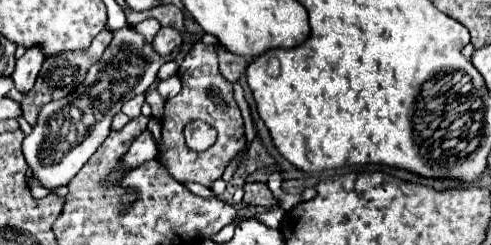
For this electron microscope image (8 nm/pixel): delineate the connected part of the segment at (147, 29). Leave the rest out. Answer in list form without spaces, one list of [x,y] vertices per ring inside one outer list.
[[[149,18],[149,20],[143,20],[143,22],[139,22],[137,26],[133,26],[143,38],[145,38],[145,42],[151,42],[153,40],[153,36],[159,32],[159,28],[161,28],[161,24],[157,22],[157,20],[153,20],[153,18]]]

